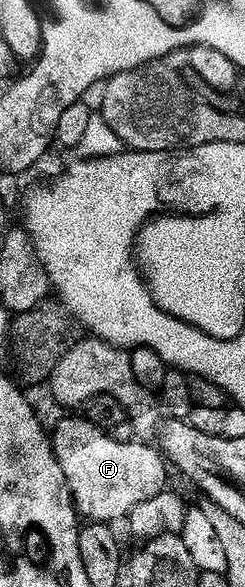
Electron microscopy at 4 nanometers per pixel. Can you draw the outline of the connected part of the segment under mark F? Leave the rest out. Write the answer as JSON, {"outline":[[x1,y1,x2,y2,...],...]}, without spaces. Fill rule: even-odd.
{"outline":[[86,418,63,420,49,436,55,449,55,460,61,466,67,491,71,494,76,513,91,522,122,521,137,502,153,498,168,487,168,465,160,451,147,442,134,439,117,442]]}

